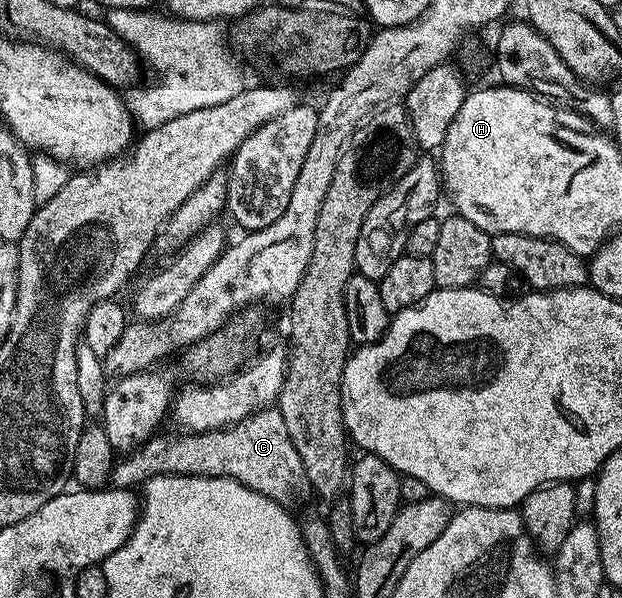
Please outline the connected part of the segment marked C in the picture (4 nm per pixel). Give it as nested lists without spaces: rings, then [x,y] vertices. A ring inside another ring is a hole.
[[[276,406],[266,407],[251,417],[239,421],[234,427],[224,427],[222,431],[203,433],[156,434],[148,439],[140,449],[118,458],[113,464],[109,483],[114,487],[140,488],[148,479],[160,475],[210,475],[234,479],[263,497],[293,509],[296,503],[313,495],[307,469],[299,461],[299,452],[287,434],[283,413]]]

